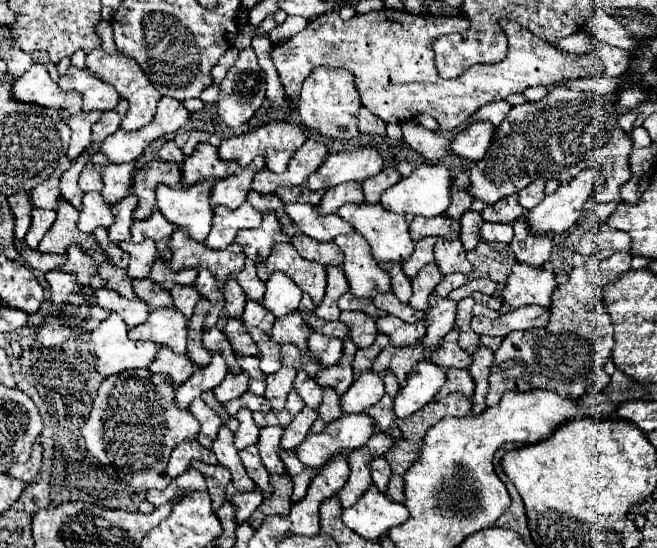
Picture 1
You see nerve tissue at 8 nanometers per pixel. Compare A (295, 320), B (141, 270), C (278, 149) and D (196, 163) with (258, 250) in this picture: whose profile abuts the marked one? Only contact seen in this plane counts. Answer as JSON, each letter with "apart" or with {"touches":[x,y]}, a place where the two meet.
{"A":"apart","B":"apart","C":"apart","D":"apart"}

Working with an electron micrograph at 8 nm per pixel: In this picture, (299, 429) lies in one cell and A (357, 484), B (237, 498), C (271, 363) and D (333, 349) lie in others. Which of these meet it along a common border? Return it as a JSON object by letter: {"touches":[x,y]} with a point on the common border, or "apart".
{"A":"apart","B":"apart","C":"apart","D":"apart"}

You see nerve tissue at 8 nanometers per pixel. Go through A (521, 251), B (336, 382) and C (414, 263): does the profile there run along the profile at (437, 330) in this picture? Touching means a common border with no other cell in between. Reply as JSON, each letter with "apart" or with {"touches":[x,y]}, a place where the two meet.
{"A":"apart","B":"apart","C":"apart"}

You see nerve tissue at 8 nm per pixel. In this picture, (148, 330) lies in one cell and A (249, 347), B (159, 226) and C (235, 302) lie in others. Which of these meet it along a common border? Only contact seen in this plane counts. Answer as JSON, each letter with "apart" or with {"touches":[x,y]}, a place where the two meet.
{"A":"apart","B":"apart","C":"apart"}

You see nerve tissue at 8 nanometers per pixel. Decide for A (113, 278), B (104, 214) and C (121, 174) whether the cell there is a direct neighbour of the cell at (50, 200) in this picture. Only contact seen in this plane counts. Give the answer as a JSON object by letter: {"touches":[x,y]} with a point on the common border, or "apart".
{"A":"apart","B":"apart","C":"apart"}

